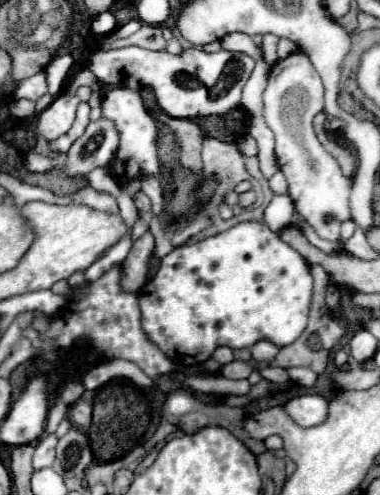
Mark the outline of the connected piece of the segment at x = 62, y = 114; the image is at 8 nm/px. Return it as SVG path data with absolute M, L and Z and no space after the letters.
M80 87L76 95L58 95L48 109L38 115L38 133L48 141L64 135L76 117L76 107L80 101L88 101L92 91L88 87Z

